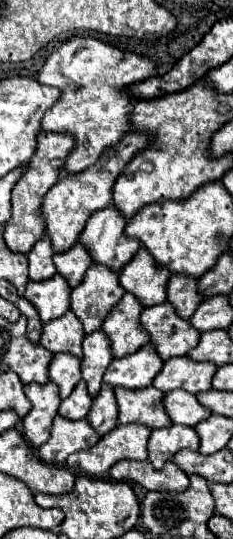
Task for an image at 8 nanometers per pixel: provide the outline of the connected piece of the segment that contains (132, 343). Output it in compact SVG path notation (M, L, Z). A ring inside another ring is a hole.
M125 293L125 297L111 311L111 317L105 319L101 329L111 339L115 357L131 355L139 347L149 343L147 333L143 333L143 329L139 329L141 311L143 311L143 305L139 305L139 301L135 301L135 297L131 297L131 293Z

